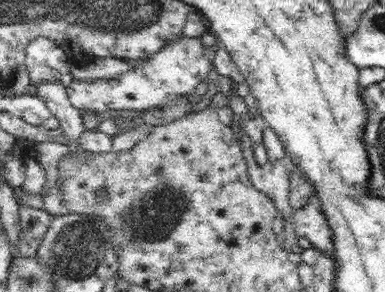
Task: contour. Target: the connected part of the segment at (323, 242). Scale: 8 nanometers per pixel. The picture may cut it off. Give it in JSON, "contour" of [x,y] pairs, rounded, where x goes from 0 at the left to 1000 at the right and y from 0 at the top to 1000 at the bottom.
{"contour":[[[810,675],[805,699],[784,719],[761,726],[756,760],[766,805],[803,822],[808,842],[857,870],[865,853],[865,791],[849,774],[844,733],[826,719],[826,688]]]}

